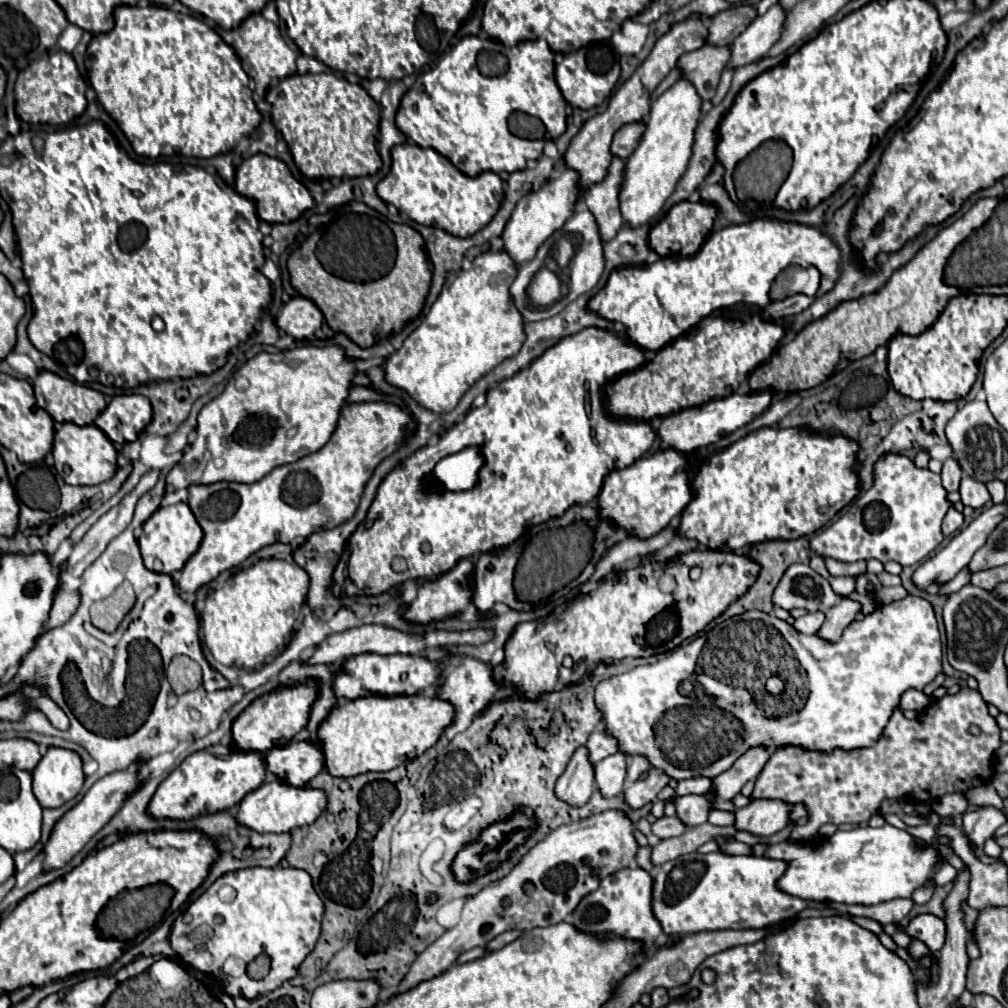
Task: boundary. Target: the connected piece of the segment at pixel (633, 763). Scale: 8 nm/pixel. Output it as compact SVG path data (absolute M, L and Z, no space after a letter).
M632 755L632 757L628 759L628 777L630 777L630 779L638 779L642 773L648 771L648 767L650 767L650 763L648 763L646 757L642 757L642 755Z

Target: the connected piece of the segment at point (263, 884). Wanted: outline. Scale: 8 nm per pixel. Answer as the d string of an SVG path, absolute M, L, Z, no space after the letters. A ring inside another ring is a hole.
M252 867L252 869L240 869L232 873L224 873L218 877L190 907L174 921L172 931L170 931L170 947L178 955L178 959L188 965L194 971L208 973L214 977L222 977L222 965L228 957L240 957L246 963L256 959L258 955L268 955L272 959L272 969L270 973L256 981L250 977L238 977L236 985L246 999L254 999L262 993L274 991L280 983L292 979L304 961L304 957L312 951L318 935L320 935L320 921L324 915L324 905L320 897L316 895L312 887L312 879L304 869L294 869L294 867ZM222 885L232 885L236 889L236 899L230 903L224 903L218 897L218 889Z

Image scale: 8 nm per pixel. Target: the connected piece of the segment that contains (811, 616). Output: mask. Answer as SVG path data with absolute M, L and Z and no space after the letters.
M816 611L816 613L808 613L808 615L804 615L804 617L798 617L792 625L794 625L794 629L800 631L800 633L814 635L814 633L820 629L822 623L824 623L824 613Z

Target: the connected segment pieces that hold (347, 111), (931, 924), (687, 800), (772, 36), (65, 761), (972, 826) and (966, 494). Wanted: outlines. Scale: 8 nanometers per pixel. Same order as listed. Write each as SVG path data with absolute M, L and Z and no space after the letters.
M334 73L290 75L270 87L266 101L272 107L272 119L290 147L296 167L308 179L318 177L362 177L374 175L382 161L376 151L380 121L378 103L354 83Z
M918 915L914 917L908 927L906 927L906 933L912 937L912 939L918 939L922 941L930 951L940 951L940 947L944 945L944 935L946 935L946 929L944 929L944 921L938 919L936 915Z
M704 793L704 795L684 795L676 799L676 815L690 827L706 823L708 821L708 813L712 807L712 793Z
M772 5L764 15L756 17L742 35L732 41L732 59L728 67L742 67L764 57L784 31L788 11L782 5Z
M50 747L32 771L34 795L42 807L62 807L80 793L82 783L80 755L62 747Z
M984 807L980 811L964 815L964 831L976 857L984 855L984 843L994 835L994 831L1002 823L1006 823L1006 817L994 807Z
M970 475L962 477L960 495L962 495L962 503L970 505L974 509L980 509L980 507L984 507L990 501L990 493L988 493L986 485L976 481L976 479L972 479Z

